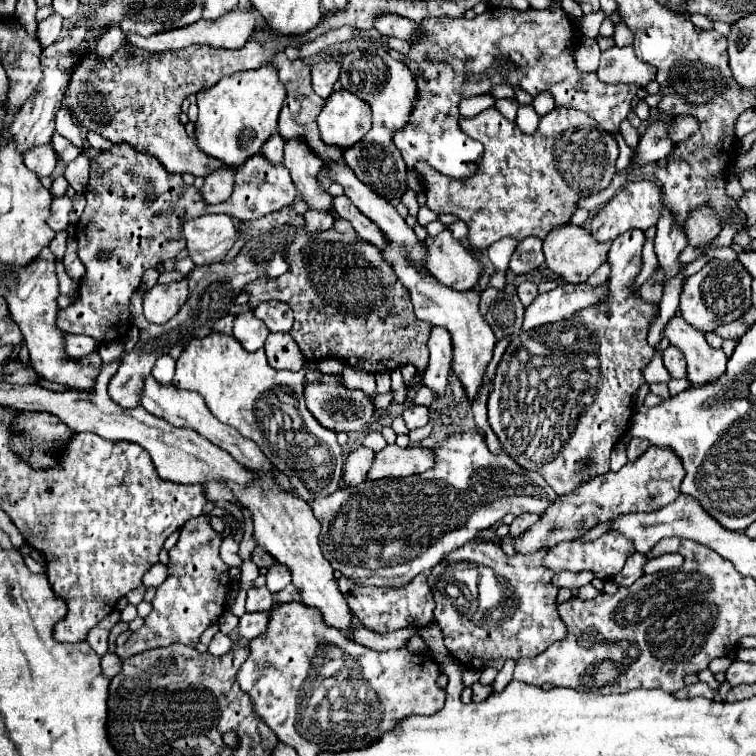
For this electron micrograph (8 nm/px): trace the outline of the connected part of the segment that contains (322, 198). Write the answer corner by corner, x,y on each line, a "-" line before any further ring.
302,139
286,141
284,165
290,171
302,199
310,203
312,209
330,209
332,197
316,183
316,175
322,171
322,161
318,161
318,155
314,155

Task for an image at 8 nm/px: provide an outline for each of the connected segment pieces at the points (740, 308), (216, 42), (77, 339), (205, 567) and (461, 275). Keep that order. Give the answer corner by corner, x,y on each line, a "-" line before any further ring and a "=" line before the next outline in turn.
712,259
684,283
680,293
680,315
682,319
686,319
686,323
702,333
714,331
718,325
736,321
752,307
750,283
752,277
740,261
=
238,9
236,13
224,15
224,17
214,21
199,20
186,27
164,31
164,33
156,33
152,37
142,37
142,35
130,33
128,41
140,49
146,49
146,51
178,51
189,45
210,45
210,47
222,47
222,49
242,49
242,45
246,45
246,41
250,39
254,27
256,27
256,13
248,11
248,9
=
64,333
66,335
66,353
70,357
82,357
82,355
88,355
92,351
96,351
98,347
98,341
86,337
86,335
70,335
70,333
=
206,515
194,517
182,525
180,539
170,549
168,577
158,587
156,597
152,601
154,609
146,617
146,623
138,631
134,631
122,647
116,647
116,655
120,659
128,659
142,651
166,647
172,643
184,643
190,647
198,645
198,639
204,629
224,613
224,607
218,605
224,603
230,585
228,565
218,555
220,539
222,537
212,529
210,519
=
444,229
434,237
428,235
422,241
422,245
428,247
428,253
424,257
424,267
442,285
466,291
480,281
482,277
480,263
460,241
452,237
450,229

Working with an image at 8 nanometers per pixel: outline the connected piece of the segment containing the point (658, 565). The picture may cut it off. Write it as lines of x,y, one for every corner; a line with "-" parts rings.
668,553
662,556
656,557
656,559
650,559
644,567
644,574
655,574
656,572
670,571
672,569
678,569
682,565
684,558
679,553

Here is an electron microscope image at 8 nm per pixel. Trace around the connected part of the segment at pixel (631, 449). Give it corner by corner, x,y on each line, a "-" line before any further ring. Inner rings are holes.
636,437
630,439
630,443
628,443
628,461
638,459
648,447
650,447
650,443
646,439
636,439

